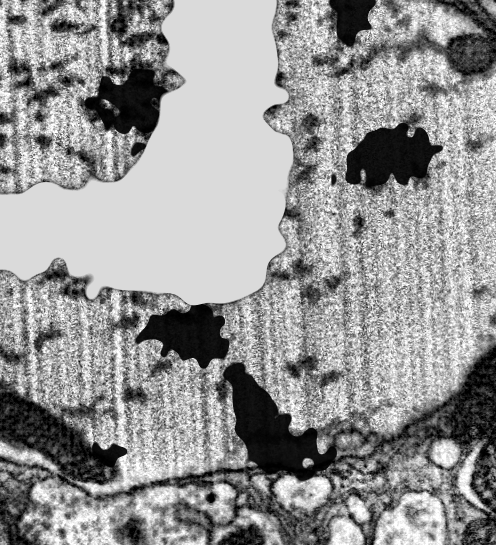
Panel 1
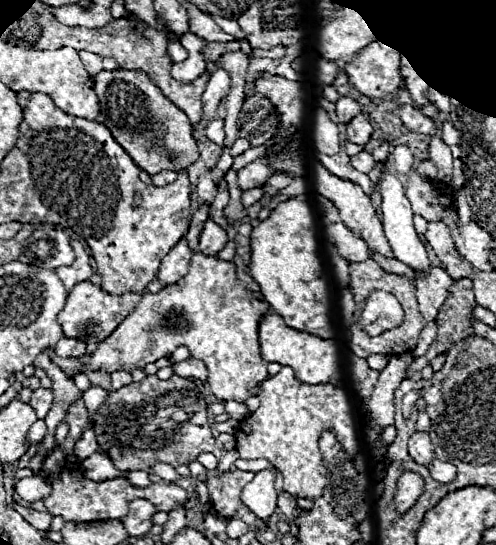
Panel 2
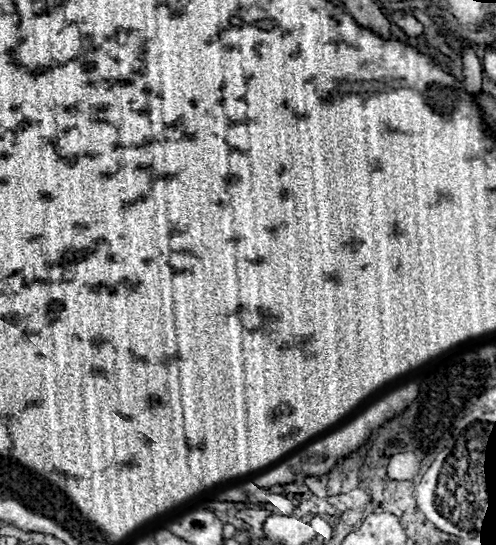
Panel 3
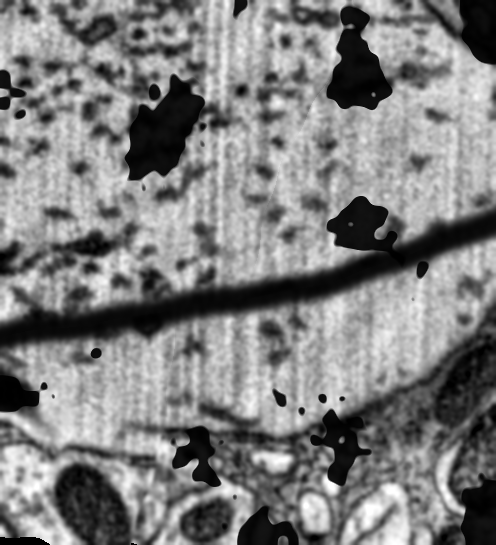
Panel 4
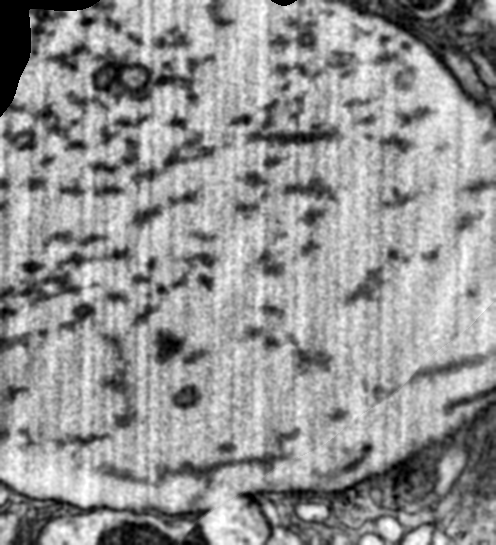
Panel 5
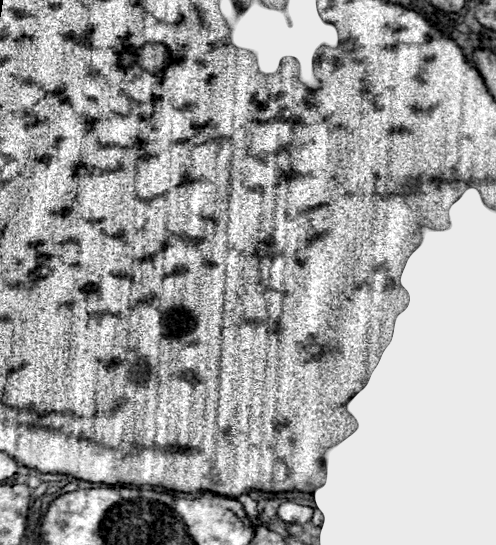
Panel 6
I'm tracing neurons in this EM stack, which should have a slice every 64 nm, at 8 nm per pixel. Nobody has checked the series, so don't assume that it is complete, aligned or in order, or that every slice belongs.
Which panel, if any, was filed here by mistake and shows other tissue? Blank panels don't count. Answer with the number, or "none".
2

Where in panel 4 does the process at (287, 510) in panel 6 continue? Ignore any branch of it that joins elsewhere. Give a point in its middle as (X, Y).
(273, 463)

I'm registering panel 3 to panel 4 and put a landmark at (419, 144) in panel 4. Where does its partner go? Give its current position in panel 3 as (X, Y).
(363, 157)

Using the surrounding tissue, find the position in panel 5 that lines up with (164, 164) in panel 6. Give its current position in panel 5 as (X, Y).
(146, 185)

